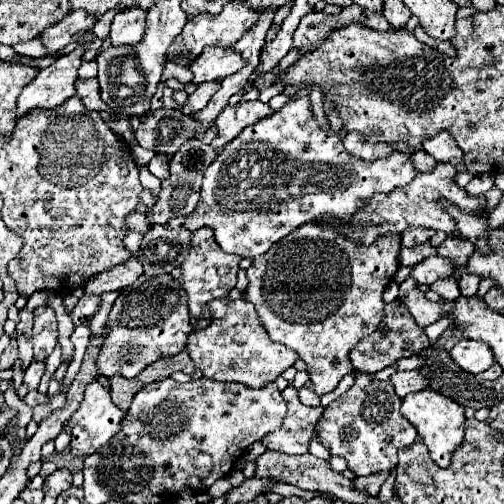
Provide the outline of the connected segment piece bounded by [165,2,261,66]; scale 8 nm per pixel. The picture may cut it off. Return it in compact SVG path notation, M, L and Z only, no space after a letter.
M229 2L225 4L223 12L219 12L217 16L195 16L191 18L183 32L177 36L177 40L169 46L167 50L167 62L171 62L173 58L181 64L181 66L189 66L205 46L233 46L237 40L241 40L241 36L245 32L249 32L255 22L259 20L261 12L249 12L249 8L245 8L245 2Z

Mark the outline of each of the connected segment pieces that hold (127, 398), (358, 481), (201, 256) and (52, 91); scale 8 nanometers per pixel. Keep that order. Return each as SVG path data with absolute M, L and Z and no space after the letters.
M113 376L109 388L111 388L111 396L113 396L113 402L117 404L117 408L127 410L127 408L131 406L133 396L135 396L145 384L149 384L147 378L145 378L145 382L139 382L139 376L135 376L135 380L127 380L127 378L123 378L123 376Z
M377 472L377 474L355 478L353 488L363 494L369 494L369 496L379 496L379 490L381 490L383 482L387 480L387 476L389 476L389 472Z
M201 228L197 232L193 232L193 240L191 240L191 252L185 260L183 268L183 288L189 296L189 312L193 318L201 318L203 310L207 306L209 300L213 298L223 298L227 296L233 288L235 288L235 278L237 278L237 270L239 270L239 256L221 252L221 246L215 242L215 234L211 228Z
M79 44L71 54L57 58L51 66L41 68L39 74L29 82L19 94L17 116L27 114L33 108L57 108L67 98L75 96L77 70L81 66L81 56L85 46Z

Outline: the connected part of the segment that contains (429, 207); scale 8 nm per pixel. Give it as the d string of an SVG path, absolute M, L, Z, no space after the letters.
M437 164L433 172L427 172L427 174L419 172L409 186L397 188L397 192L391 192L389 196L377 196L377 200L373 200L373 204L369 204L365 212L357 212L357 216L347 218L347 222L351 222L355 228L351 238L359 240L361 244L373 244L377 236L387 236L387 234L401 236L403 232L417 228L417 226L441 230L449 238L459 238L461 232L457 230L455 220L447 214L445 206L439 200L445 198L449 204L459 206L465 214L483 214L483 216L487 214L487 202L483 196L469 196L463 188L459 188L455 184L455 174L457 174L455 166Z

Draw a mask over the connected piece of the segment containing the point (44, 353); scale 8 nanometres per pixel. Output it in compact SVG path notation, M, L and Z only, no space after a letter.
M39 306L35 310L33 346L35 346L35 356L33 356L35 360L45 360L57 346L57 318L53 308L49 306Z

